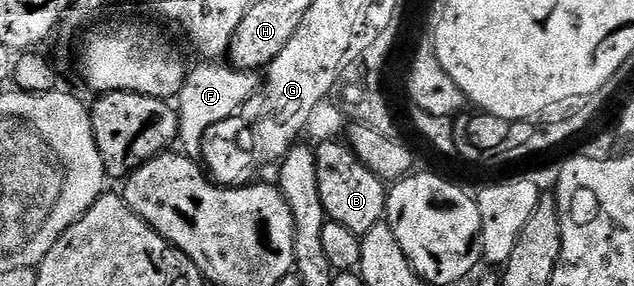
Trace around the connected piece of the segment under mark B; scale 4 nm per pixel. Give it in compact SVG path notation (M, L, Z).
M340 142L321 143L315 148L318 193L325 216L331 222L345 226L356 236L362 237L385 218L388 205L386 183L370 169L366 169L366 165L362 165L347 142Z

